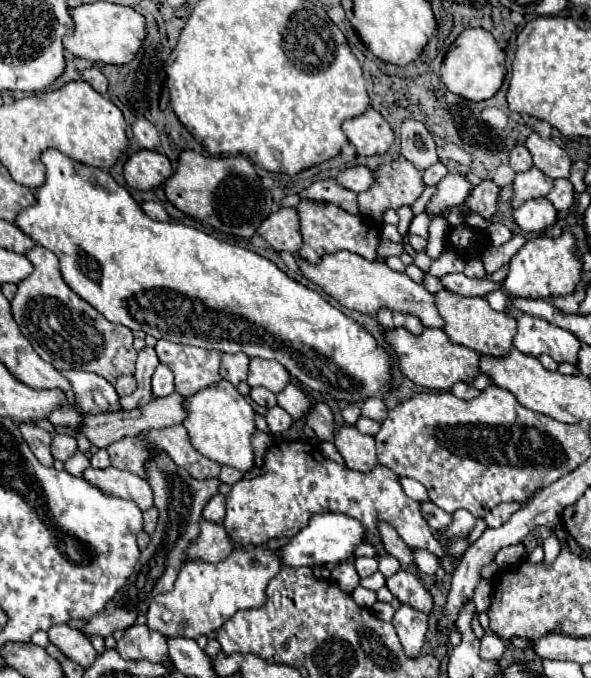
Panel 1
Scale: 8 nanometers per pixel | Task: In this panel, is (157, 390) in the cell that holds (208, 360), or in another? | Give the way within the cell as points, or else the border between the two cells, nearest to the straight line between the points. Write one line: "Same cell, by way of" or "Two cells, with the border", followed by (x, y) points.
Two cells, with the border (159, 364), (166, 365), (166, 367), (168, 367), (168, 369), (170, 369), (170, 371), (172, 371), (172, 373), (174, 374), (175, 390)

